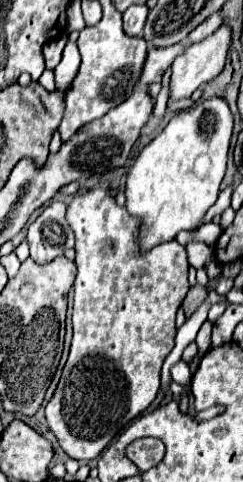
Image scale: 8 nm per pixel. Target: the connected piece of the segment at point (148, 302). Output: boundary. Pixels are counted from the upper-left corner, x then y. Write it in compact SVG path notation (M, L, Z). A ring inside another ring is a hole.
M102 182L100 186L92 188L90 192L86 194L78 194L74 196L74 200L68 204L68 222L70 222L70 228L74 230L76 234L76 266L78 266L78 274L76 274L76 280L74 280L74 312L72 312L72 324L74 324L74 338L72 338L72 348L70 348L70 356L68 356L68 362L64 366L64 372L62 372L62 378L58 382L58 388L52 396L52 400L46 404L46 422L48 422L48 428L56 434L62 450L74 458L74 460L94 460L102 454L102 450L114 440L116 434L120 434L130 420L134 420L138 414L142 414L156 398L158 390L160 390L160 368L162 368L162 362L164 358L172 352L174 348L174 336L176 336L176 312L190 288L188 284L188 256L186 256L186 246L178 244L176 240L172 242L166 242L166 244L160 244L156 246L152 252L146 252L144 256L140 256L140 250L136 246L136 232L138 232L138 220L134 216L130 216L126 212L126 208L118 206L114 202L114 198L108 194L108 184Z

